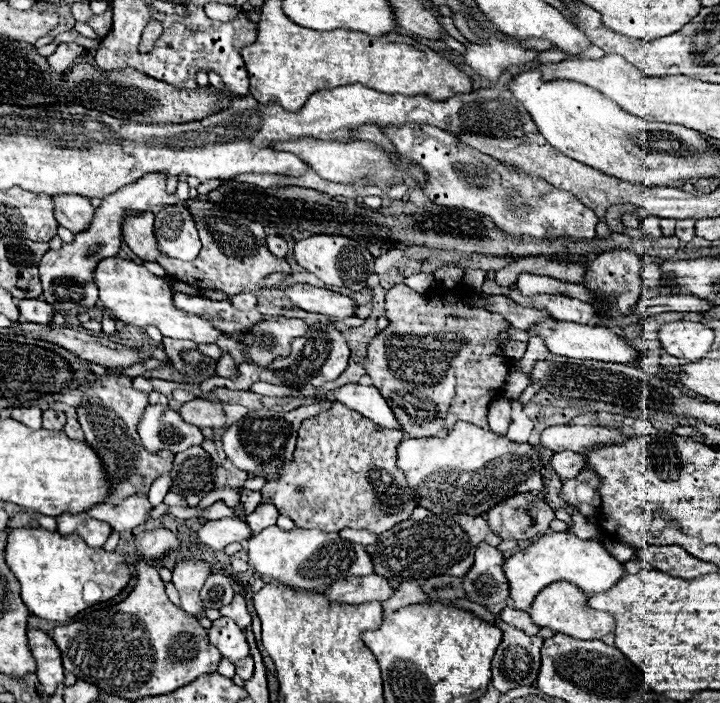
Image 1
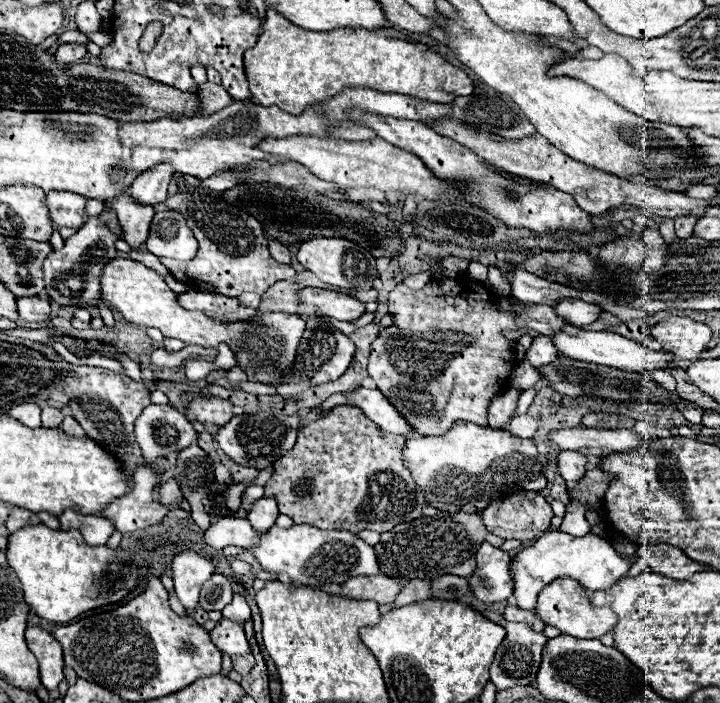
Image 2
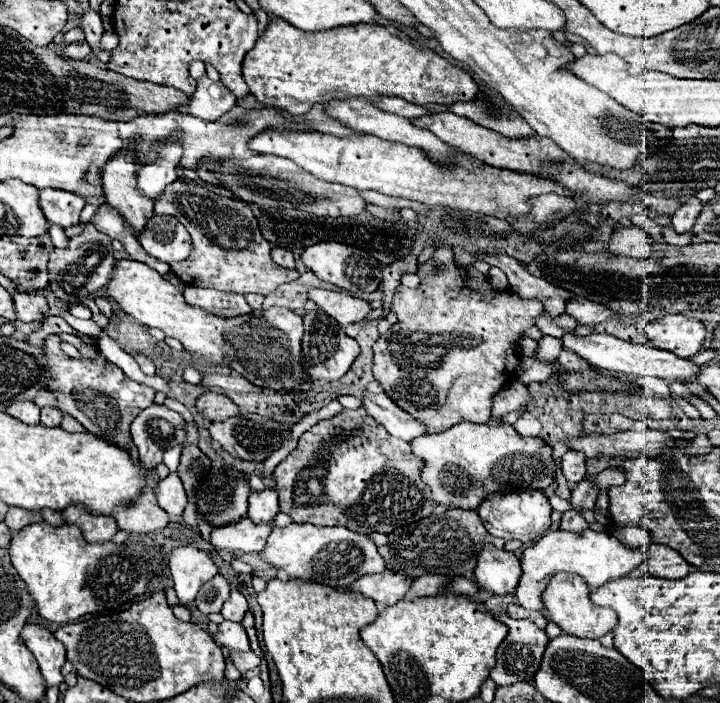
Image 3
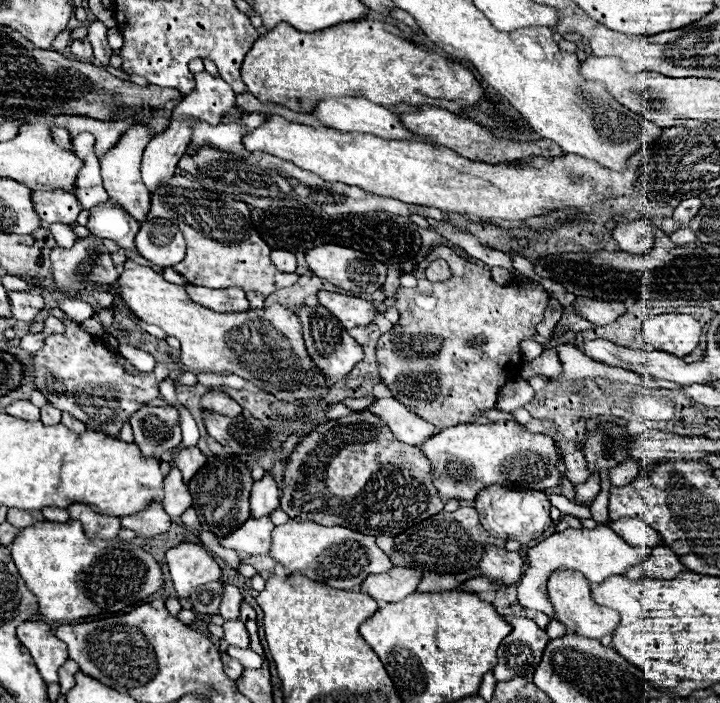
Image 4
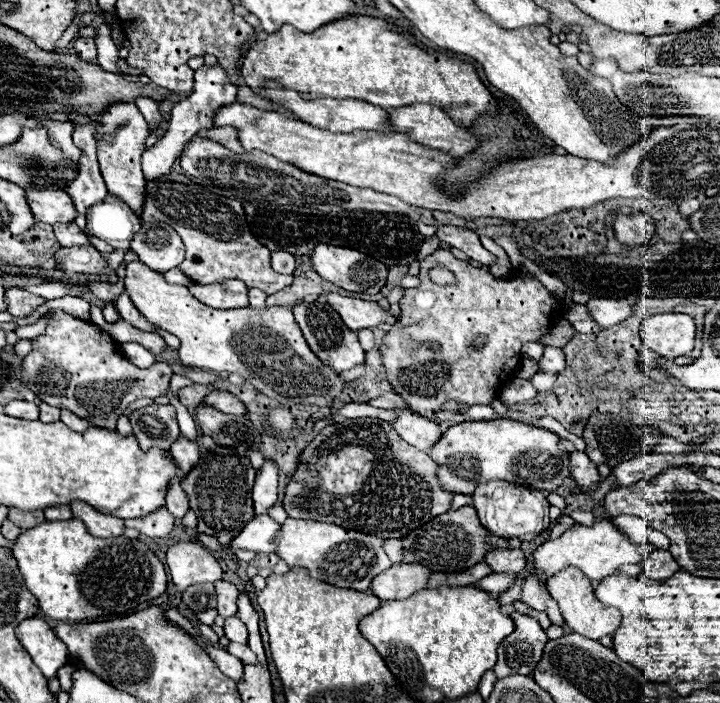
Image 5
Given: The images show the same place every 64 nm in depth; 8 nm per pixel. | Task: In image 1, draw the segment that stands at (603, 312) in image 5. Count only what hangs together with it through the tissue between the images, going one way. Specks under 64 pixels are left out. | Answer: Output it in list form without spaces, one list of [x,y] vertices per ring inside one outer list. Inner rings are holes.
[[[510,286],[508,296],[522,304],[522,306],[534,306],[534,308],[546,308],[556,320],[562,322],[576,322],[576,324],[588,324],[590,320],[594,320],[596,316],[596,308],[592,304],[580,302],[576,298],[568,298],[568,296],[534,296],[534,298],[524,298],[520,296],[520,292],[516,290],[516,286]]]

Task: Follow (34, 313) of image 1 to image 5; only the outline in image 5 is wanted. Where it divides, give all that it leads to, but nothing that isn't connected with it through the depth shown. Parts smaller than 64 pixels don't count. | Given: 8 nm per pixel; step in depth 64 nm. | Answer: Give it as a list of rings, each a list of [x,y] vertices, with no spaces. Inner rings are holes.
[[[6,288],[6,304],[8,304],[8,312],[14,318],[24,318],[28,316],[34,308],[42,306],[46,300],[24,290],[24,288]]]

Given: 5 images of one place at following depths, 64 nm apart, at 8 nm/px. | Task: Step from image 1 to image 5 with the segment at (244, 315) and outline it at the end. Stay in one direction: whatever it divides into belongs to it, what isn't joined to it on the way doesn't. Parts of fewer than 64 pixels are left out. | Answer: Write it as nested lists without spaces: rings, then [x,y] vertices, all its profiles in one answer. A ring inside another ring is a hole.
[[[224,280],[222,284],[188,286],[190,292],[204,302],[206,306],[228,310],[228,308],[246,308],[248,306],[248,288],[242,280]]]

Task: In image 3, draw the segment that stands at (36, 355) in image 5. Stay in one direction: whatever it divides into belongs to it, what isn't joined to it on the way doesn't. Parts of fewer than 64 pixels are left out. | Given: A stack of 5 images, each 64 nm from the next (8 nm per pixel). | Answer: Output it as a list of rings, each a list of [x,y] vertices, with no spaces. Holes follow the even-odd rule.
[[[52,334],[46,338],[44,344],[44,368],[42,368],[42,386],[52,392],[56,396],[58,408],[66,414],[70,414],[72,418],[76,418],[78,422],[82,422],[82,426],[90,432],[96,434],[108,442],[118,444],[120,448],[126,448],[128,452],[132,450],[132,446],[128,444],[130,440],[130,422],[136,418],[138,412],[142,412],[146,406],[152,406],[156,390],[140,384],[136,380],[130,380],[118,366],[110,364],[102,366],[96,364],[94,358],[104,354],[98,350],[98,346],[90,346],[86,342],[82,342],[82,346],[78,346],[78,352],[82,354],[80,358],[70,358],[68,354],[62,352],[60,348],[62,340],[60,336]]]

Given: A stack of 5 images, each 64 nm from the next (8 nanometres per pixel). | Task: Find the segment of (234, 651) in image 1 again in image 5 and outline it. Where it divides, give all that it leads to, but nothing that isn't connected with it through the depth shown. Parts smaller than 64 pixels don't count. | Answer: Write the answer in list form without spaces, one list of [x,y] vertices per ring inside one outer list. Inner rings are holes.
[[[226,618],[226,624],[224,624],[224,632],[226,636],[232,640],[232,642],[240,642],[240,644],[246,644],[246,638],[248,638],[248,630],[244,626],[244,622],[240,618]]]

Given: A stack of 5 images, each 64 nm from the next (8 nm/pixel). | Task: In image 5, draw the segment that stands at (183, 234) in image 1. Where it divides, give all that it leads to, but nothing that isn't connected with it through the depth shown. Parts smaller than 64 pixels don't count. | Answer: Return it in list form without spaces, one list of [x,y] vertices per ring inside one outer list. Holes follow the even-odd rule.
[[[148,222],[134,234],[130,250],[154,272],[168,272],[182,264],[184,244],[176,230],[164,222]]]

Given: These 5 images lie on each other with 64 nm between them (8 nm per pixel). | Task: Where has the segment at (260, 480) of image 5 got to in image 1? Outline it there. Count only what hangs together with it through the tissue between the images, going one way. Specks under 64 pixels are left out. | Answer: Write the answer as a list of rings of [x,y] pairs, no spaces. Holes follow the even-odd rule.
[[[262,502],[252,514],[246,516],[246,522],[248,522],[248,526],[252,528],[252,532],[258,534],[258,532],[262,532],[264,528],[274,526],[274,524],[276,524],[276,518],[278,518],[276,506],[270,504],[270,502]]]

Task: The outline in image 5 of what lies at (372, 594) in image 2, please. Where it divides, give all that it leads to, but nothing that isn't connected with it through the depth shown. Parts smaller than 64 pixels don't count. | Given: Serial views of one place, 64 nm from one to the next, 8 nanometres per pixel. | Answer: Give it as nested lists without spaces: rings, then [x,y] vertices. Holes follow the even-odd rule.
[[[394,564],[390,570],[378,574],[372,584],[370,590],[382,600],[402,600],[408,598],[416,592],[420,592],[422,588],[426,588],[430,580],[430,570],[426,566],[420,564]]]

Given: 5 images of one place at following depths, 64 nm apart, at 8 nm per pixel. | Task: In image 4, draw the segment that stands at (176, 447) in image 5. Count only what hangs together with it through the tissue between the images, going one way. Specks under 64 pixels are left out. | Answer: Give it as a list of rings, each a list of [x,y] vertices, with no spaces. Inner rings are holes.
[[[196,446],[180,448],[176,452],[176,466],[178,466],[178,470],[184,476],[184,482],[188,482],[198,472],[198,468],[204,466],[204,462],[206,462],[206,458],[204,458],[204,454]]]

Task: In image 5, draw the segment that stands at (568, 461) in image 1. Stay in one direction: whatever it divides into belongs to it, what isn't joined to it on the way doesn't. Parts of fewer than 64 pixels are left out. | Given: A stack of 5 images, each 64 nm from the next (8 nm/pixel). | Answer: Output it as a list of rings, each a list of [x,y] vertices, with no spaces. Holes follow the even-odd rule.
[[[574,450],[570,454],[570,470],[572,470],[572,480],[580,486],[592,486],[602,482],[602,476],[598,474],[598,466],[584,452]]]

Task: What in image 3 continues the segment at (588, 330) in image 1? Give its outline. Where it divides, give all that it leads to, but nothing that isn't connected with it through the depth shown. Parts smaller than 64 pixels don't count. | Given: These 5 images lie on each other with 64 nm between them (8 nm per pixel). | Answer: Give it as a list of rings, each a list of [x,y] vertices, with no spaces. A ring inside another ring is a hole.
[[[566,334],[562,338],[562,344],[570,348],[572,352],[580,354],[584,360],[588,360],[594,366],[606,368],[606,370],[616,370],[624,374],[638,374],[638,376],[656,376],[664,380],[694,380],[696,374],[700,372],[700,364],[694,364],[690,360],[678,358],[674,354],[666,354],[666,350],[654,350],[652,346],[636,346],[632,342],[622,342],[610,334],[590,334],[590,336],[572,336]]]

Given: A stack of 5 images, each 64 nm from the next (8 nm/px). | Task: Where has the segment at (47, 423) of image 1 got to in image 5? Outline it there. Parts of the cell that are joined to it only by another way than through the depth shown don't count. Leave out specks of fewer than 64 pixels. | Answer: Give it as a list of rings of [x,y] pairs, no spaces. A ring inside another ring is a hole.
[[[40,404],[40,420],[42,422],[58,422],[60,420],[60,408],[48,406],[48,404]]]

